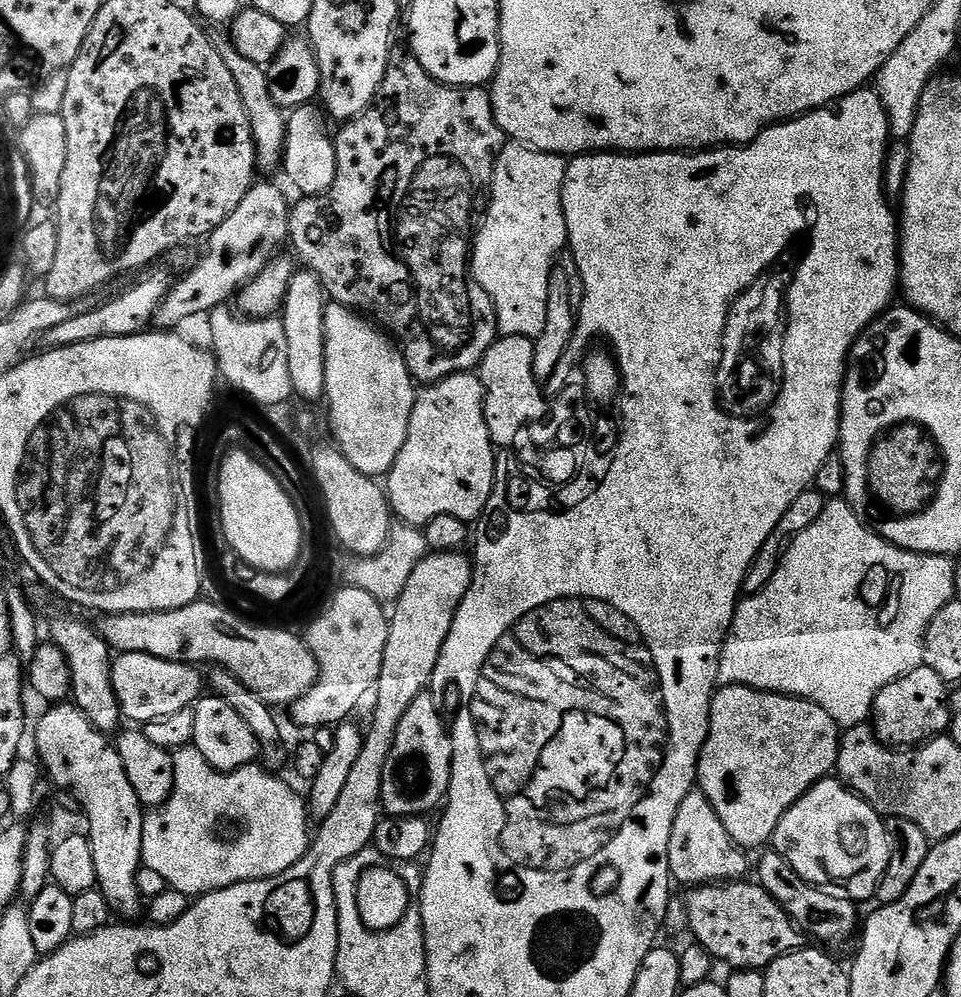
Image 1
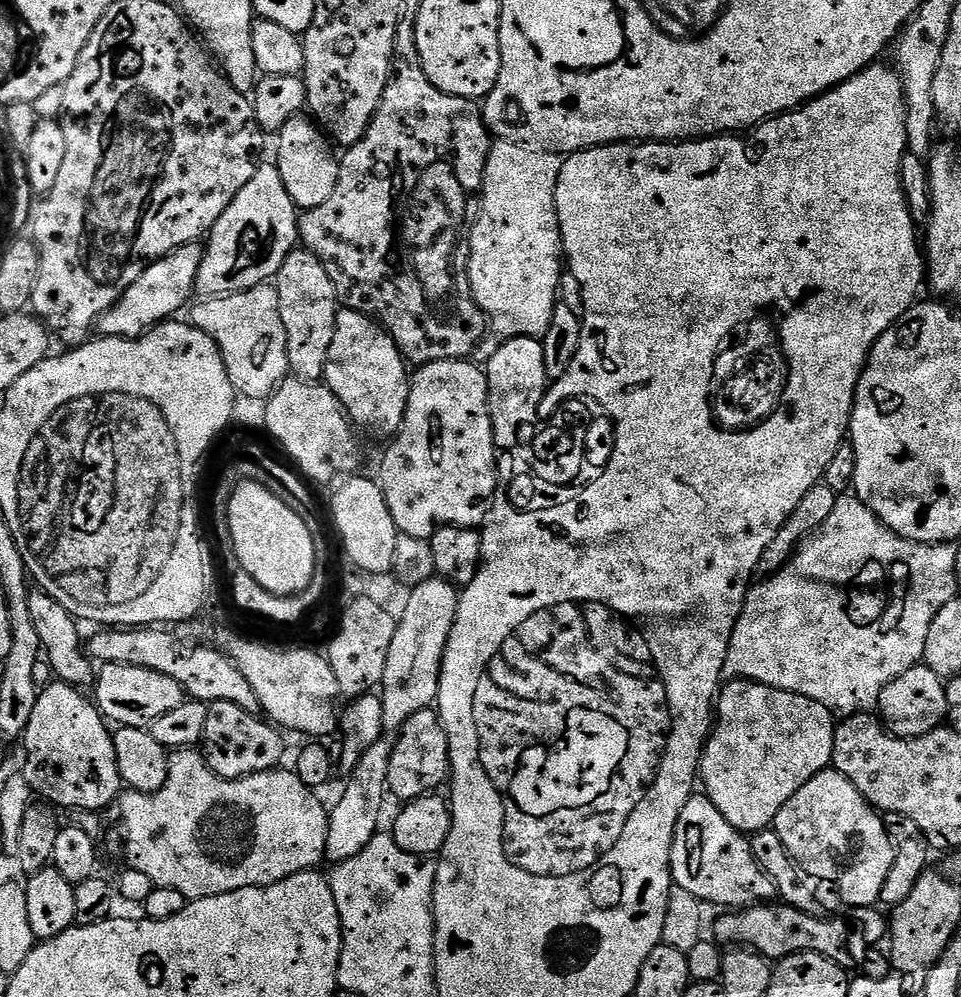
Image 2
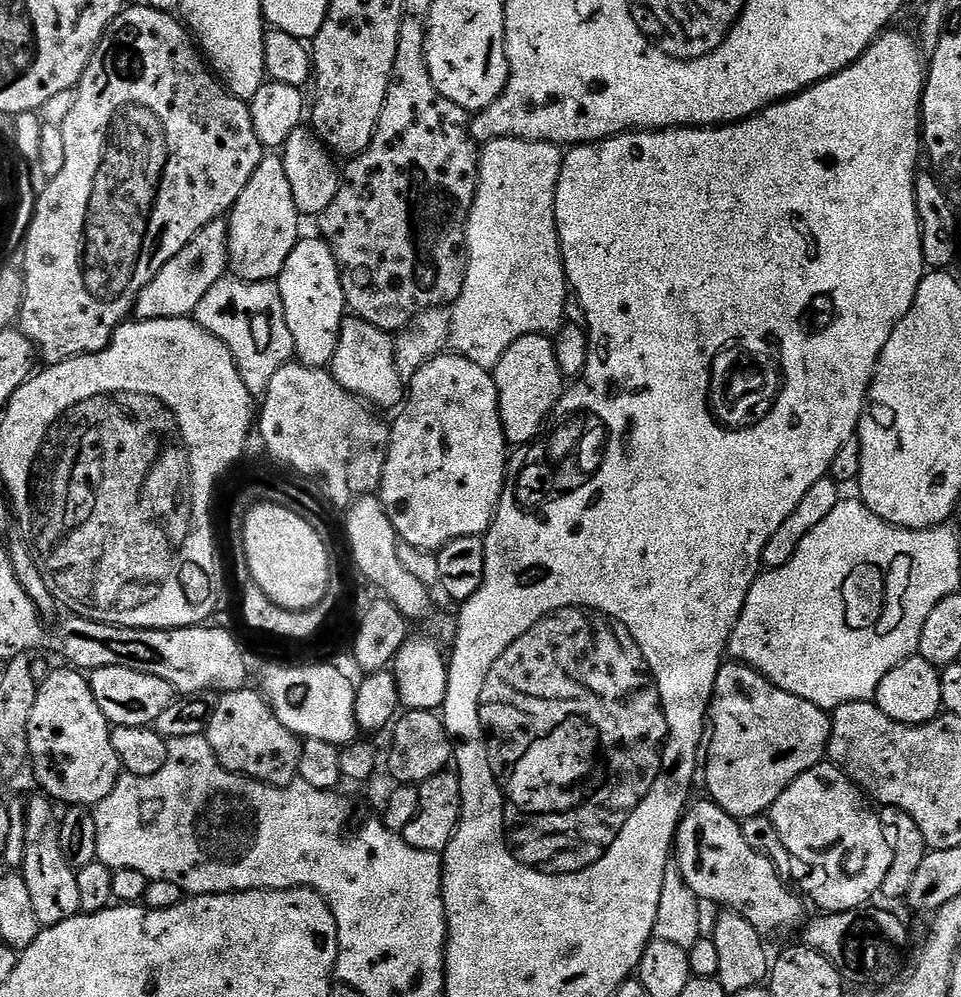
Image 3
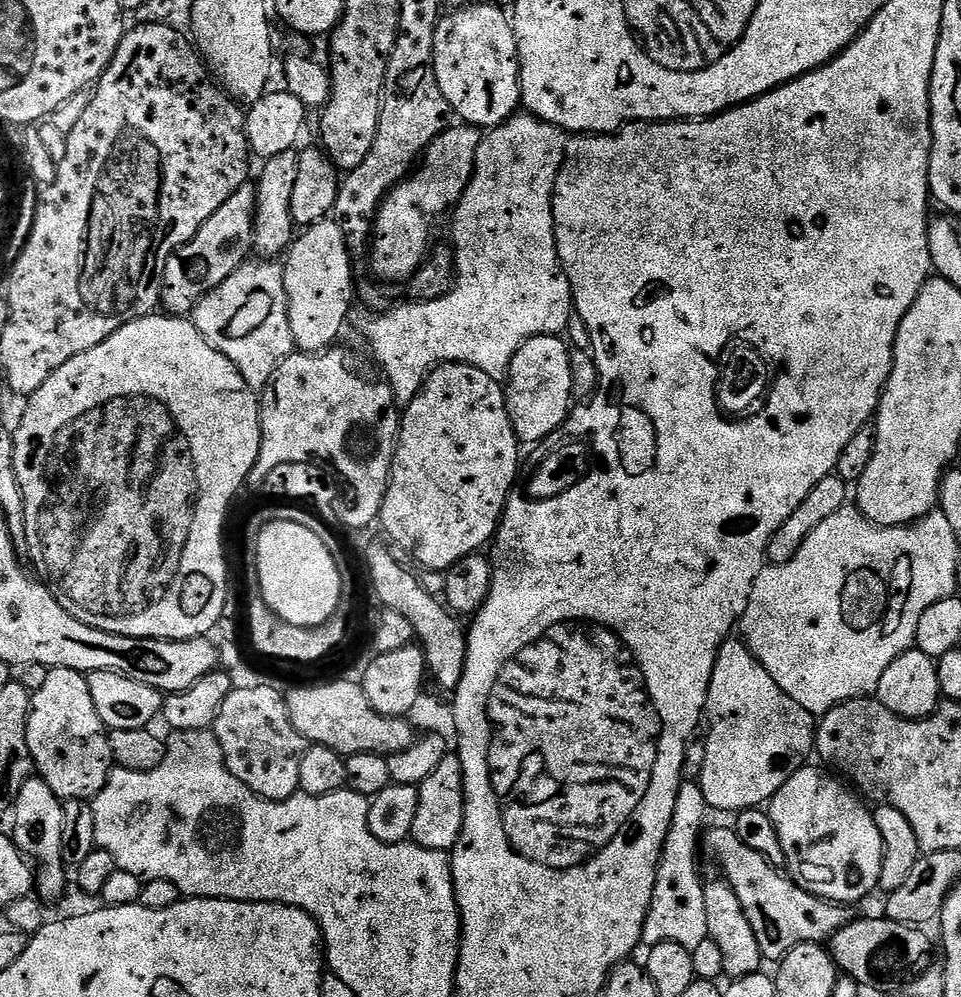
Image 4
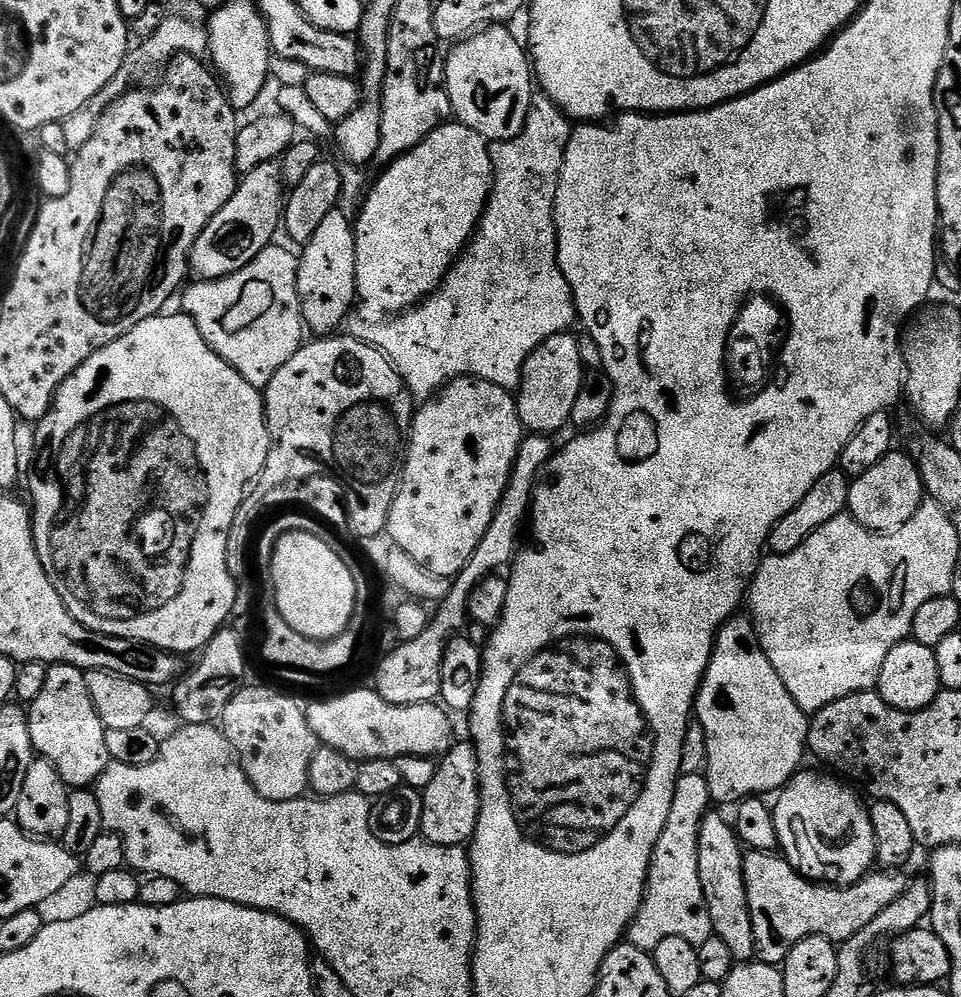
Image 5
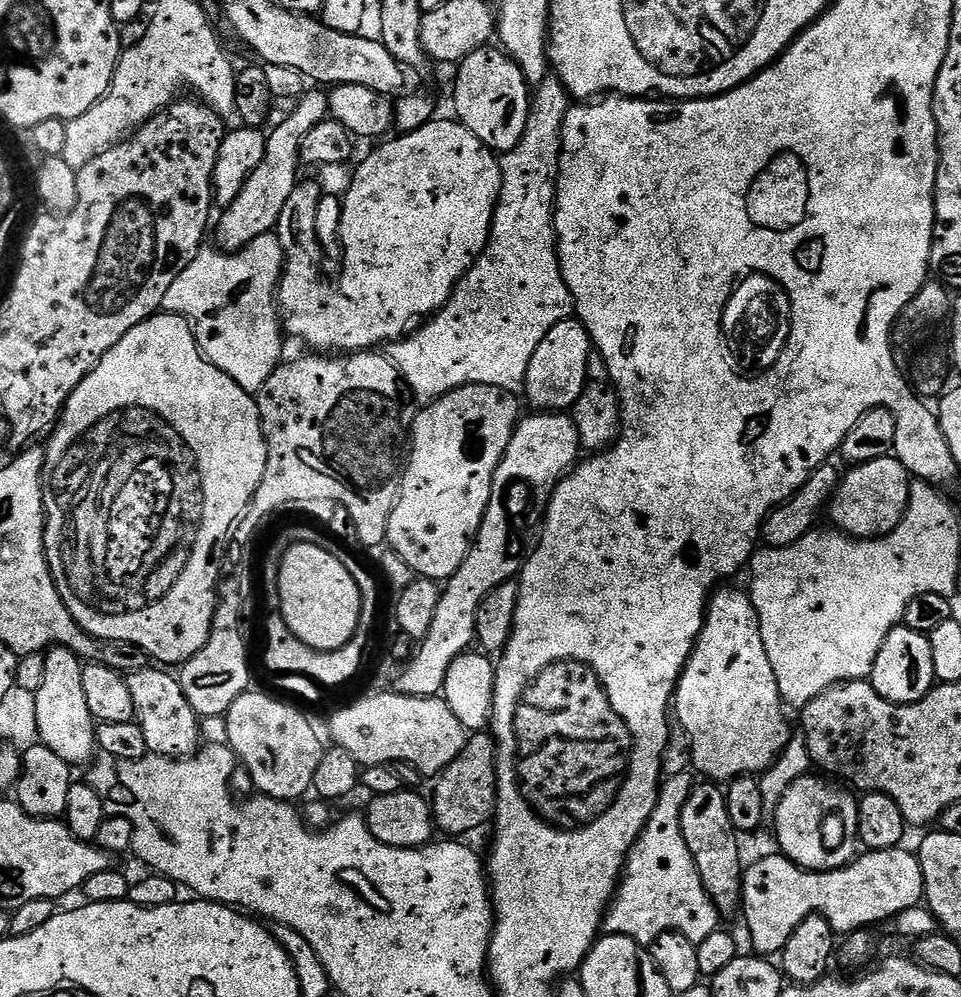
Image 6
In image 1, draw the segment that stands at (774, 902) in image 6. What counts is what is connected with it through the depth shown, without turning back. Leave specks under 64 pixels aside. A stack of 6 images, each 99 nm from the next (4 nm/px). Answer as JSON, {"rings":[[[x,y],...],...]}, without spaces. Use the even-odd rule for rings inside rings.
{"rings":[[[688,792],[678,806],[674,830],[670,830],[668,868],[672,871],[673,881],[680,883],[681,880],[687,886],[739,881],[750,872],[750,864],[748,868],[748,860],[744,856],[747,856],[745,849],[737,846],[726,834],[726,828],[722,826],[718,814],[714,814],[703,792]]]}

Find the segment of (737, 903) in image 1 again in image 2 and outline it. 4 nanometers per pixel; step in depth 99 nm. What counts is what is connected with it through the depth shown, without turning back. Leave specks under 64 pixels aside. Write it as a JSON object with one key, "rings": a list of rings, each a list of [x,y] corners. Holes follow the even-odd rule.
{"rings":[[[765,902],[763,904],[754,904],[739,910],[728,910],[716,920],[715,939],[724,946],[747,946],[753,949],[759,956],[765,956],[769,962],[779,962],[785,960],[788,956],[793,956],[799,952],[813,952],[819,956],[824,956],[830,962],[834,962],[839,968],[853,970],[866,969],[867,975],[872,976],[875,980],[880,980],[890,967],[890,960],[886,952],[886,941],[890,936],[890,924],[879,912],[879,907],[870,908],[849,908],[843,914],[844,920],[840,914],[813,914],[803,912],[797,908],[791,908],[786,903]]]}

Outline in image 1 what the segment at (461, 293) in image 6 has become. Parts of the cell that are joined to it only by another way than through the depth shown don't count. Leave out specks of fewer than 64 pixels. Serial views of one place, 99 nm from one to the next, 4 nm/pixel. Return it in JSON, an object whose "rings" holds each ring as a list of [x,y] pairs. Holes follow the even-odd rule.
{"rings":[[[519,142],[505,143],[504,149],[496,157],[496,163],[491,165],[492,172],[492,201],[488,204],[488,217],[484,220],[484,225],[480,228],[480,233],[475,233],[474,243],[470,248],[470,276],[475,283],[486,290],[486,294],[491,298],[492,305],[496,308],[496,326],[500,336],[527,336],[535,338],[542,334],[542,329],[546,327],[546,298],[550,290],[550,274],[557,263],[556,255],[560,251],[565,251],[568,242],[568,227],[566,218],[562,210],[562,190],[564,189],[564,175],[568,169],[565,157],[556,156],[553,152],[539,152],[537,148],[530,148],[527,144]]]}

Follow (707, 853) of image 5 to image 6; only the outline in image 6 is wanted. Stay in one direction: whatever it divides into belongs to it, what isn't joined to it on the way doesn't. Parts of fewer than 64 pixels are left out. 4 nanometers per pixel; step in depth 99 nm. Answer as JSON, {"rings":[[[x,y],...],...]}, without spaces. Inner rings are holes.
{"rings":[[[700,782],[692,789],[692,797],[682,810],[682,830],[690,854],[696,858],[704,888],[722,914],[728,914],[742,904],[742,863],[736,828],[730,820],[725,789],[716,782]]]}

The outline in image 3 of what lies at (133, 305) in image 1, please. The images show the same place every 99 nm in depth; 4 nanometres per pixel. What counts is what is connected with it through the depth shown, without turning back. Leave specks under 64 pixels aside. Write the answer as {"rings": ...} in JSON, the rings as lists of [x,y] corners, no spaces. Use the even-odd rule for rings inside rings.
{"rings":[[[221,218],[207,224],[186,247],[178,250],[178,254],[174,254],[174,258],[170,258],[170,262],[166,262],[166,266],[162,266],[162,270],[158,270],[155,278],[139,292],[136,296],[134,309],[135,319],[178,320],[191,317],[196,311],[198,302],[202,302],[202,298],[206,298],[210,286],[214,286],[218,281],[225,279],[228,271],[228,221]]]}

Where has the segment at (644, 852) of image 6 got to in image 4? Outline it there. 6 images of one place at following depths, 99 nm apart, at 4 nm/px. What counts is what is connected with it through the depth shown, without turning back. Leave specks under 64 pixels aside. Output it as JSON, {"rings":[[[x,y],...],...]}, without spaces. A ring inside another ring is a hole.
{"rings":[[[681,783],[678,790],[678,802],[674,802],[674,818],[660,855],[660,865],[656,867],[654,894],[648,917],[644,919],[643,943],[648,946],[662,942],[678,942],[690,950],[708,939],[705,881],[700,880],[696,851],[701,851],[702,833],[706,828],[704,819],[710,815],[710,809],[699,783],[688,783]]]}

